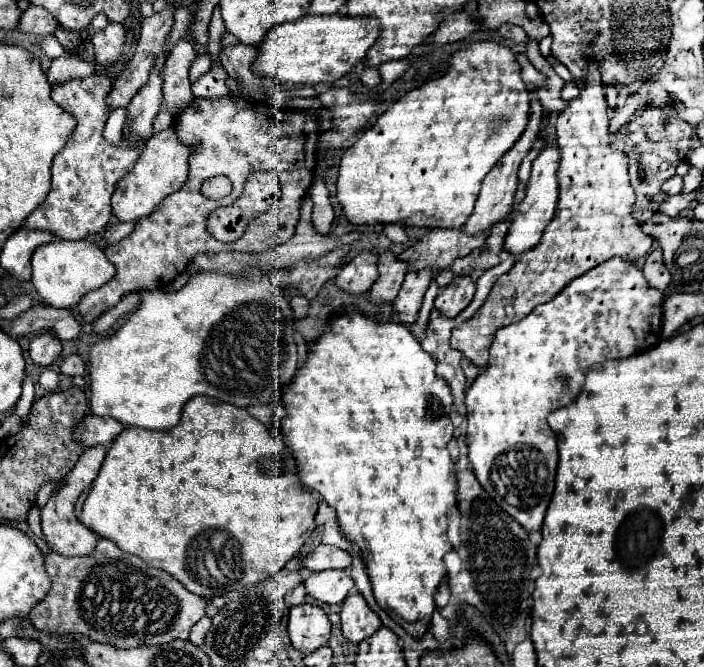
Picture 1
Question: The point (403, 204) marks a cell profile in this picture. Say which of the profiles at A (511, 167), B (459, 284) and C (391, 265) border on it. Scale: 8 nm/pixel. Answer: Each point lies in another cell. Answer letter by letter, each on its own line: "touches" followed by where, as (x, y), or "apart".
A: touches (501, 157)
B: apart
C: apart

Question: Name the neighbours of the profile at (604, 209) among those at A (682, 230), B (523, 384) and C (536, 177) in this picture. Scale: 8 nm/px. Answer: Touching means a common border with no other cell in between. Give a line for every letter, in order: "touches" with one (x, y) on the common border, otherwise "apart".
A: touches (645, 232)
B: touches (550, 299)
C: touches (556, 203)

